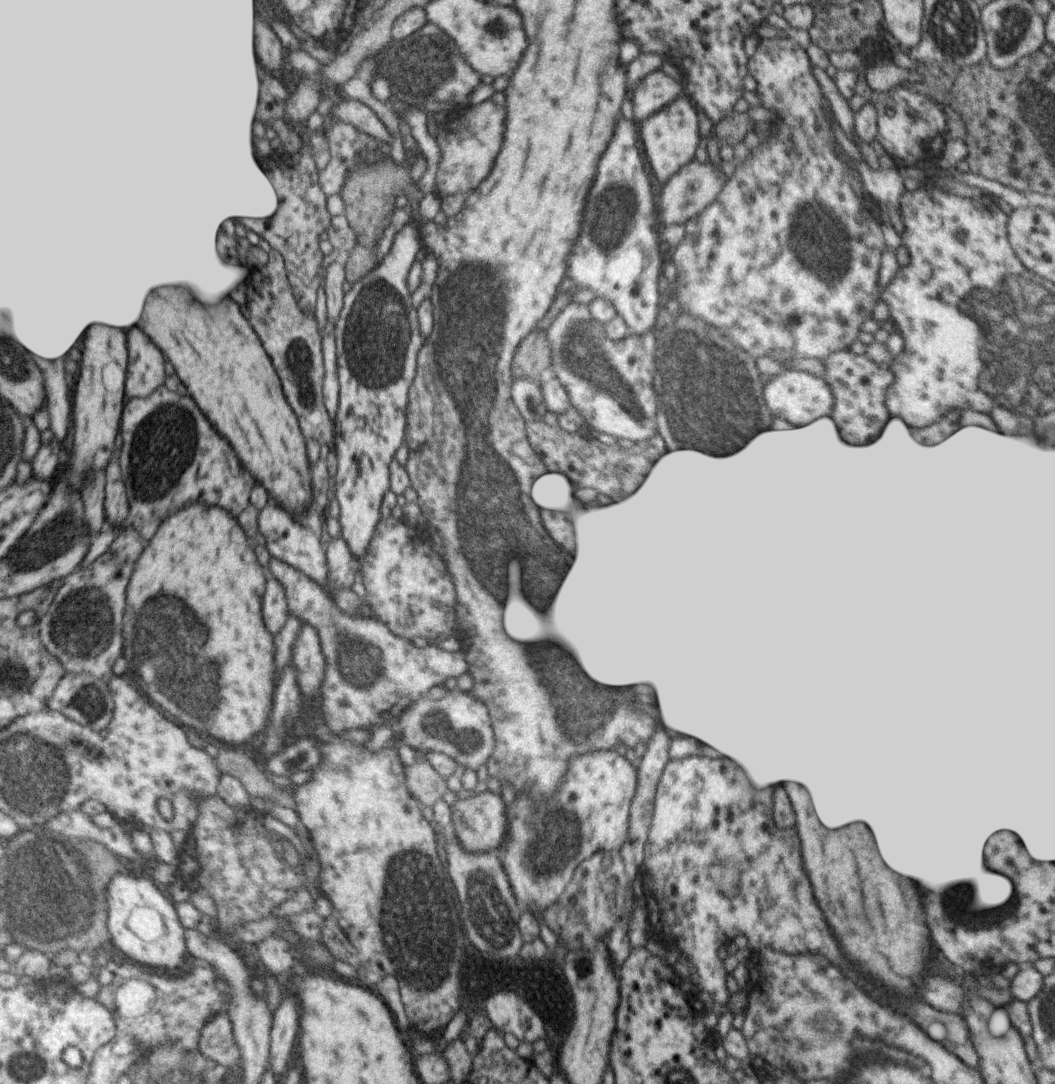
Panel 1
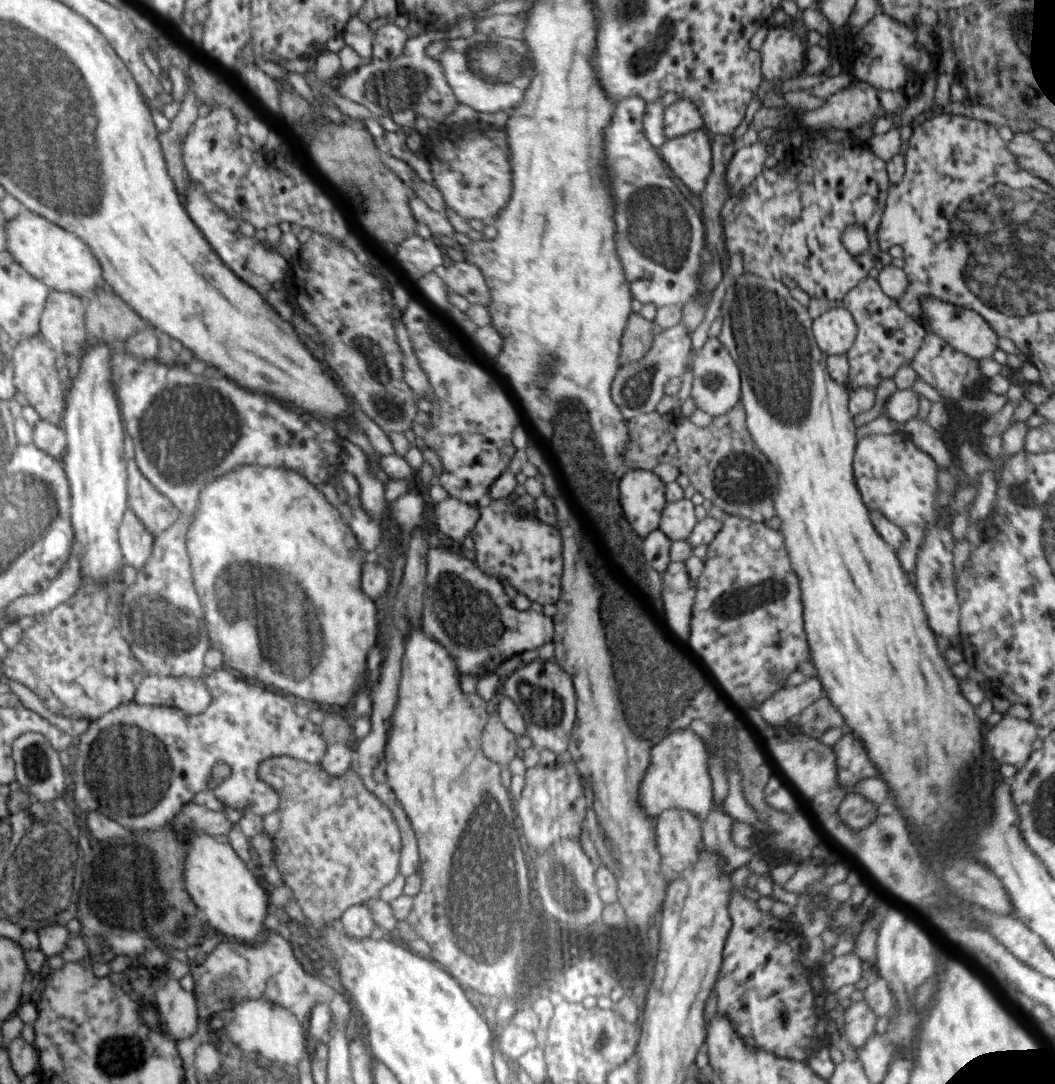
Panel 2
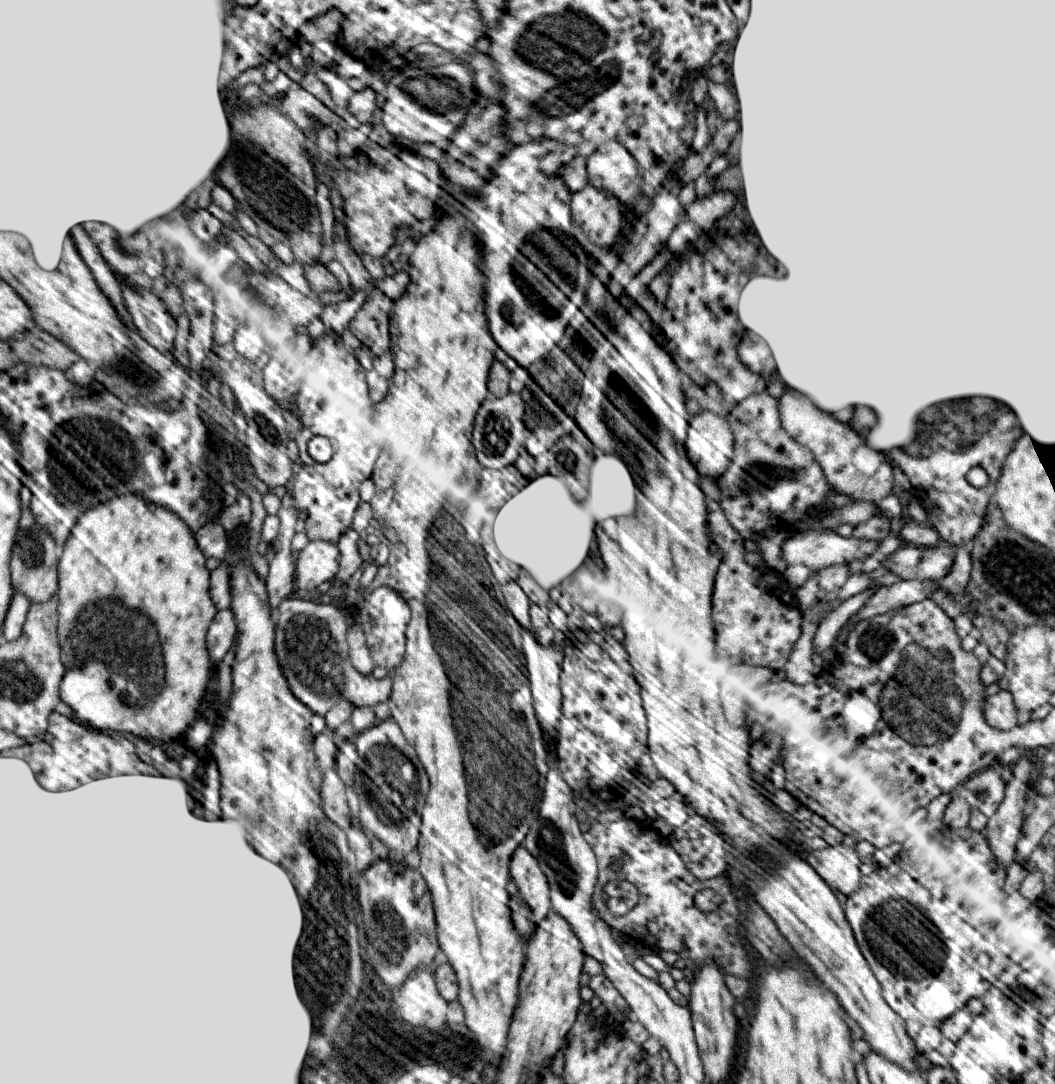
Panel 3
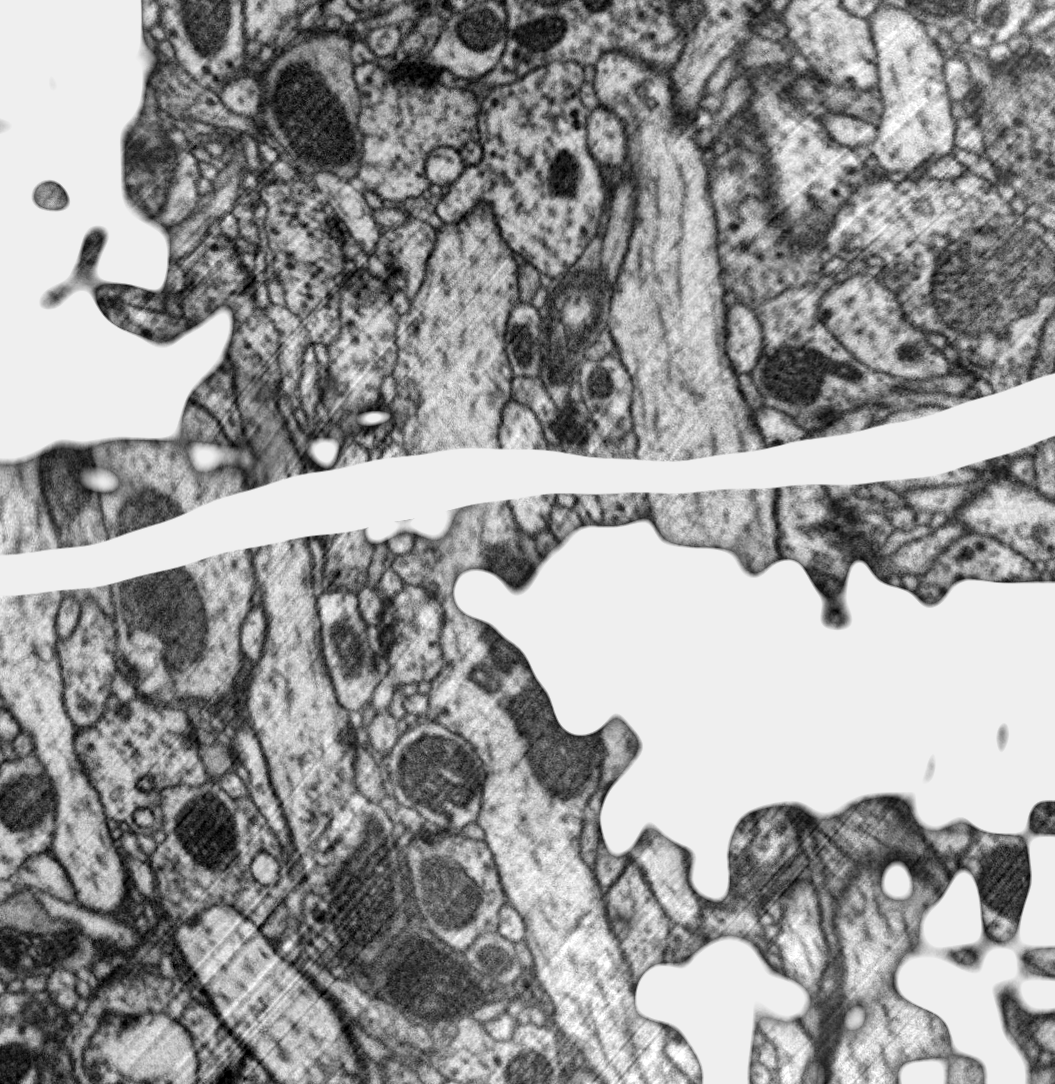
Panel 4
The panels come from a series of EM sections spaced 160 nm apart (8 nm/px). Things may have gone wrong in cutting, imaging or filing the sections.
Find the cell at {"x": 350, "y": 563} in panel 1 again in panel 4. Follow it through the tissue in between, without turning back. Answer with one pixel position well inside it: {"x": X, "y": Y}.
{"x": 344, "y": 558}

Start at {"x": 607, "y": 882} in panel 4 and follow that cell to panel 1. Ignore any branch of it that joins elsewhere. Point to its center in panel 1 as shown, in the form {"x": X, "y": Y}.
{"x": 543, "y": 848}

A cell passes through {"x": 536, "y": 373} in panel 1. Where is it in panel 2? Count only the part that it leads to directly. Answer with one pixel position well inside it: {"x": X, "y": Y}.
{"x": 639, "y": 336}

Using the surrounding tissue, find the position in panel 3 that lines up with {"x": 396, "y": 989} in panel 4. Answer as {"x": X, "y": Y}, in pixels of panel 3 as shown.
{"x": 328, "y": 1040}

